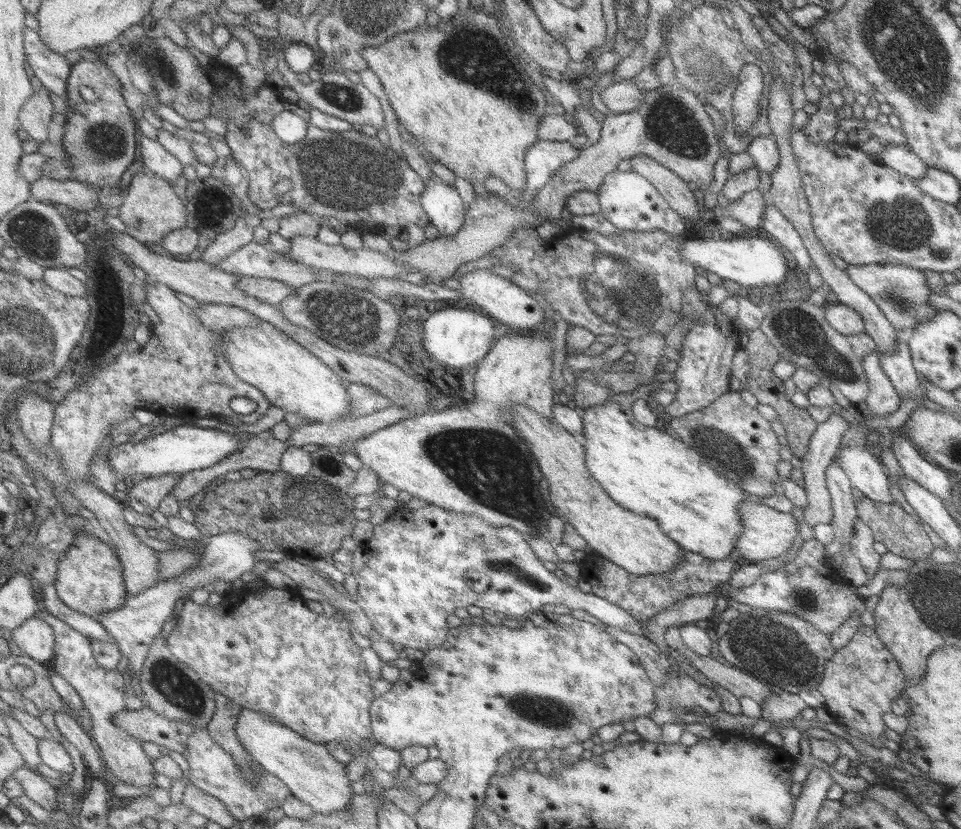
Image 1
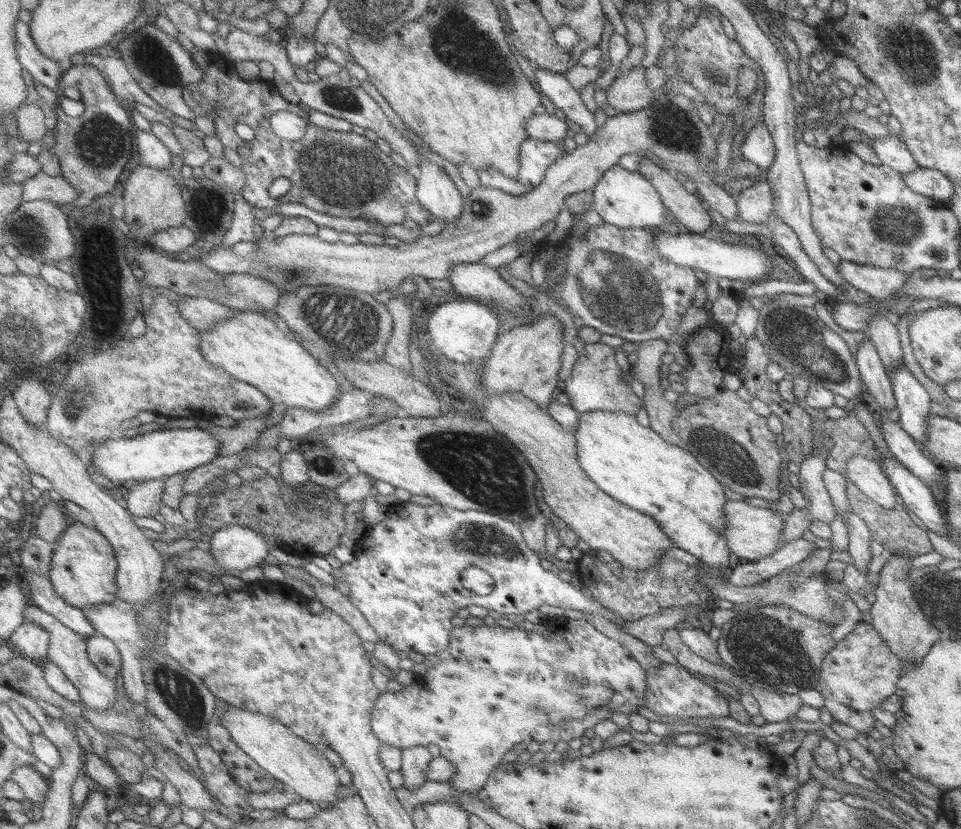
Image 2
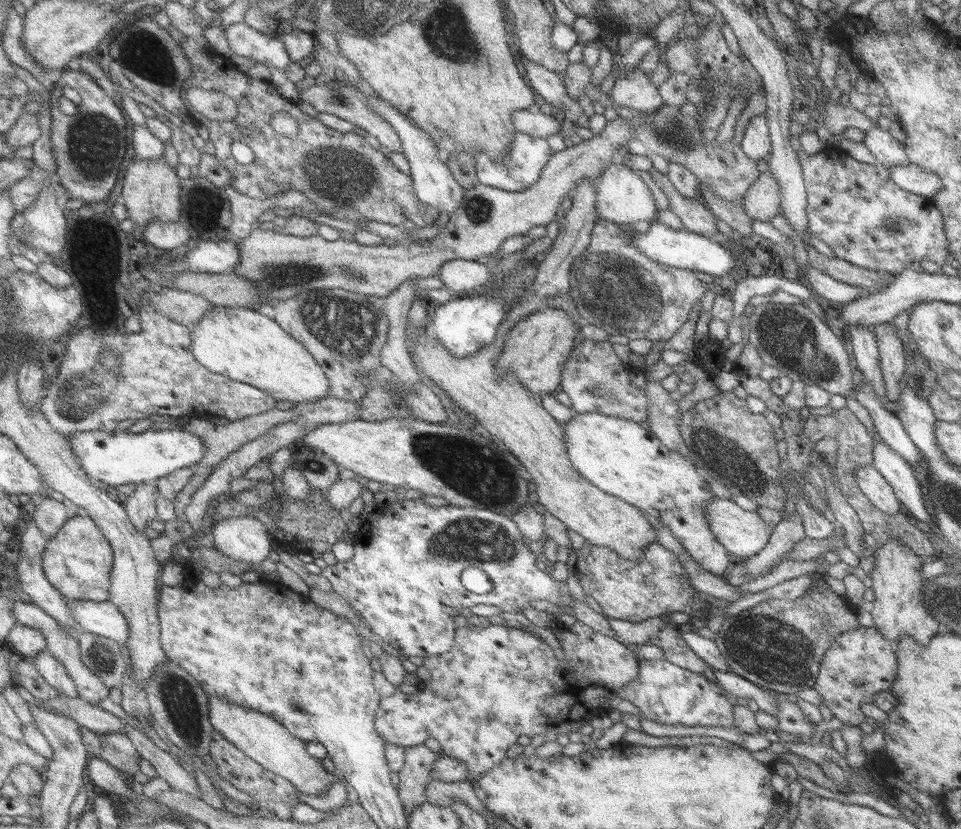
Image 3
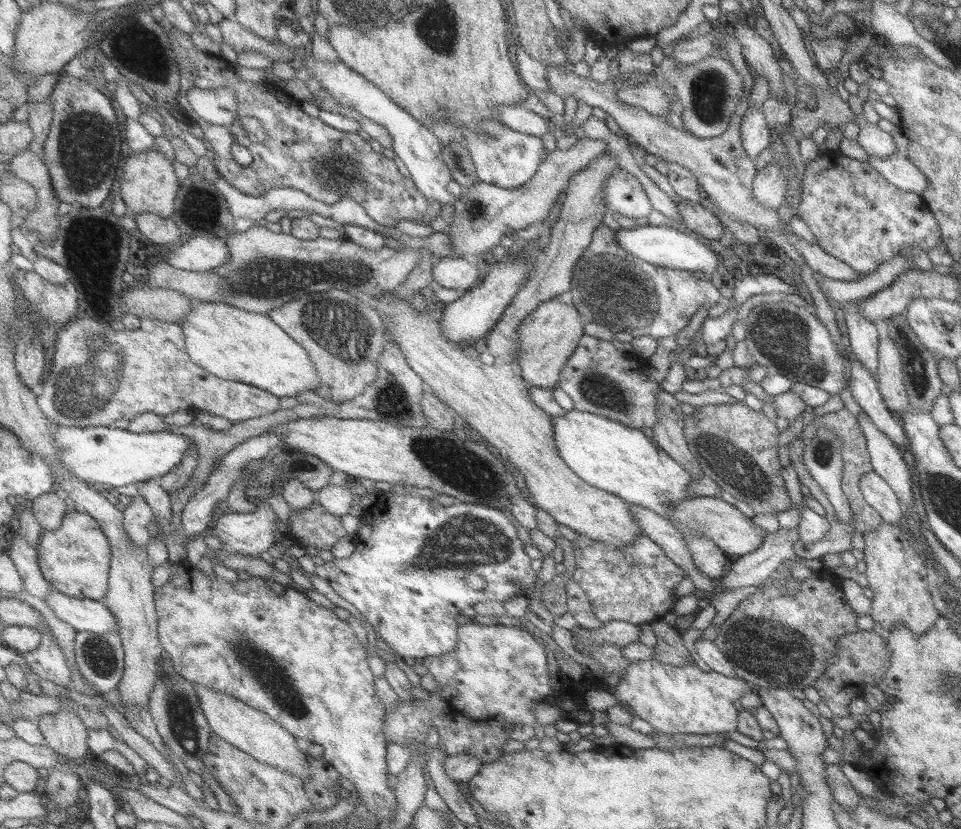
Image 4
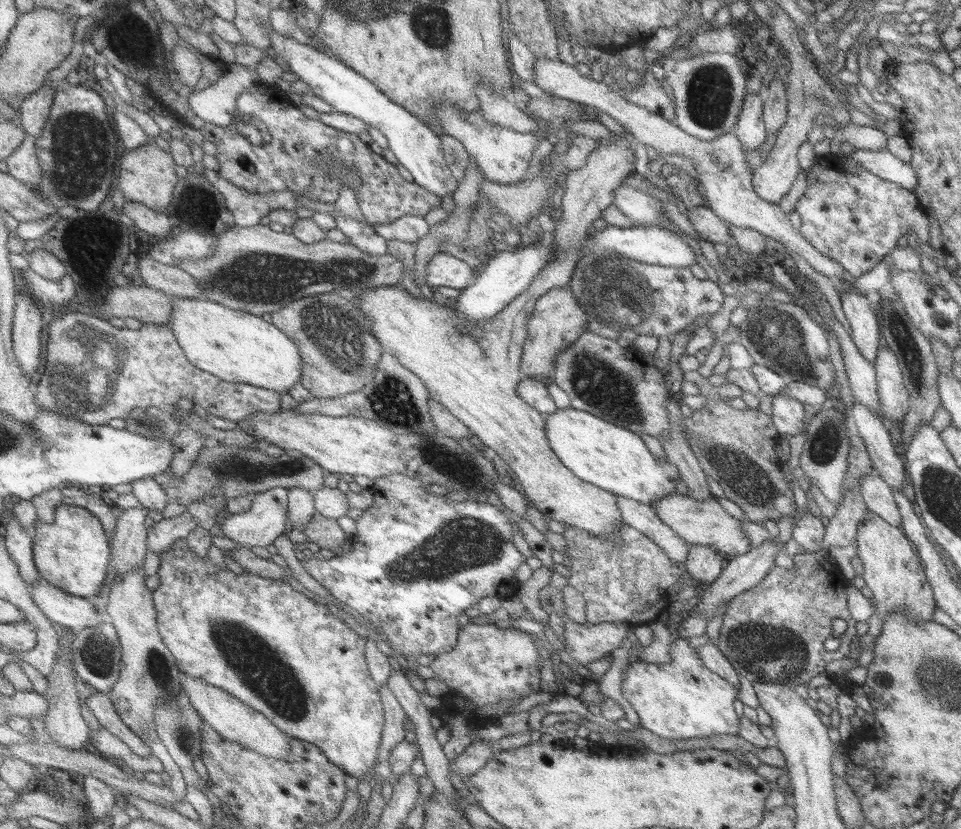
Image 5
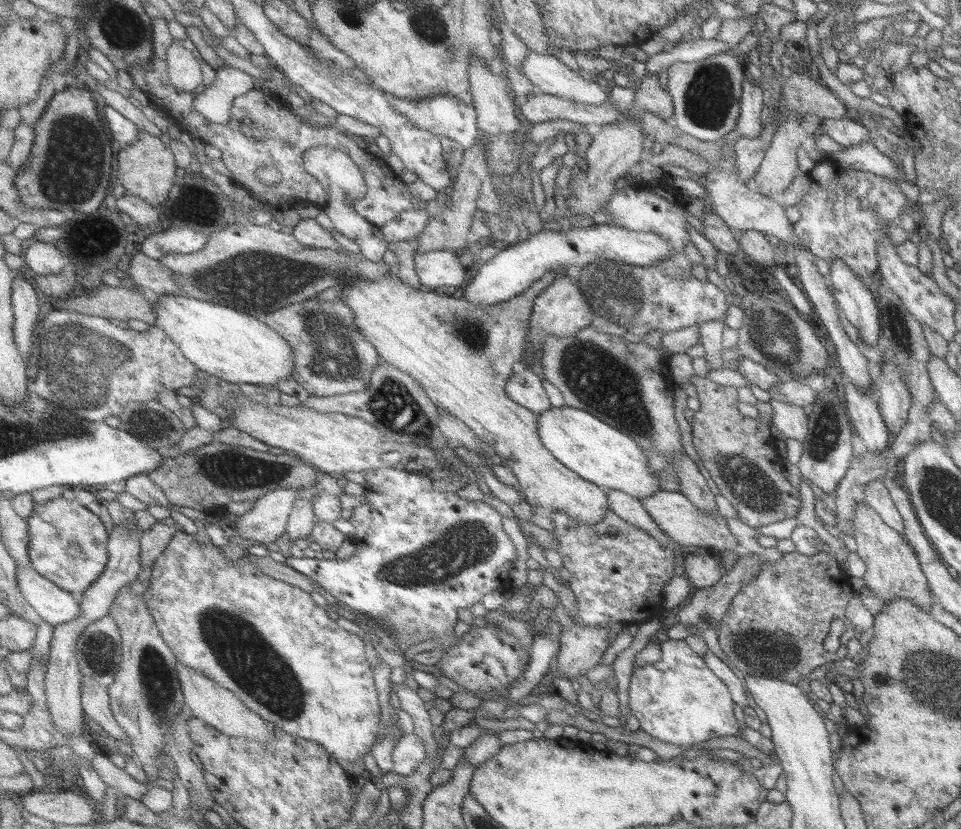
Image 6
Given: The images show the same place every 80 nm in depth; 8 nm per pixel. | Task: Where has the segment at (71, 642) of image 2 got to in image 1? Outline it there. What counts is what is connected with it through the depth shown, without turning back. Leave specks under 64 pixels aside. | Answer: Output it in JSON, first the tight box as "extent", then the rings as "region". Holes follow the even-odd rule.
{"extent":[35,612,157,788],"region":[[[38,612],[35,614],[35,618],[41,618],[53,627],[56,651],[52,668],[65,678],[83,699],[84,708],[91,715],[90,734],[99,745],[111,781],[121,781],[137,788],[146,788],[146,786],[154,784],[157,770],[153,768],[153,759],[145,754],[143,742],[114,723],[116,716],[127,710],[127,704],[125,704],[127,680],[121,674],[121,670],[109,670],[100,665],[92,647],[93,642],[86,635],[73,630],[61,619],[55,618],[50,612]]]}

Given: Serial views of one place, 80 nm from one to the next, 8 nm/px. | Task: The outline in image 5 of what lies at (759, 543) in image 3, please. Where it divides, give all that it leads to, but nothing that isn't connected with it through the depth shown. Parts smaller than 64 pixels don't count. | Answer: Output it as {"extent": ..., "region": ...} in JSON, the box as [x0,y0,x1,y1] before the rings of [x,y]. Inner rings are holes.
{"extent":[651,493,751,558],"region":[[[678,493],[667,495],[661,501],[653,502],[651,505],[655,516],[663,522],[673,534],[679,536],[688,546],[709,546],[717,553],[726,558],[743,555],[751,548],[749,540],[741,530],[741,523],[735,518],[731,518],[721,506],[717,499],[697,501],[691,500],[687,495],[683,496]]]}

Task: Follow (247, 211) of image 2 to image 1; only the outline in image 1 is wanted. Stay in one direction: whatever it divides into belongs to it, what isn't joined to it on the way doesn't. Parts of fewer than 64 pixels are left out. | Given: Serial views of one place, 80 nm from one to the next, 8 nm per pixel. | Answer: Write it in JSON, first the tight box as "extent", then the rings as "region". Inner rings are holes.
{"extent":[200,215,254,265],"region":[[[241,215],[233,228],[215,237],[215,240],[200,254],[200,259],[207,264],[217,265],[253,240],[254,229],[247,225]]]}

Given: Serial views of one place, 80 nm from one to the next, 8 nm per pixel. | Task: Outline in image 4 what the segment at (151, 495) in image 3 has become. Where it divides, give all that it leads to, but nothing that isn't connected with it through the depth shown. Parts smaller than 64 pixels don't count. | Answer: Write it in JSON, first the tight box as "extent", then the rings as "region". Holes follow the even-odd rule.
{"extent":[123,495,155,548],"region":[[[139,495],[126,506],[123,512],[123,528],[125,528],[133,546],[146,548],[147,542],[152,539],[147,526],[155,517],[151,506],[145,502],[145,498],[141,498]]]}

